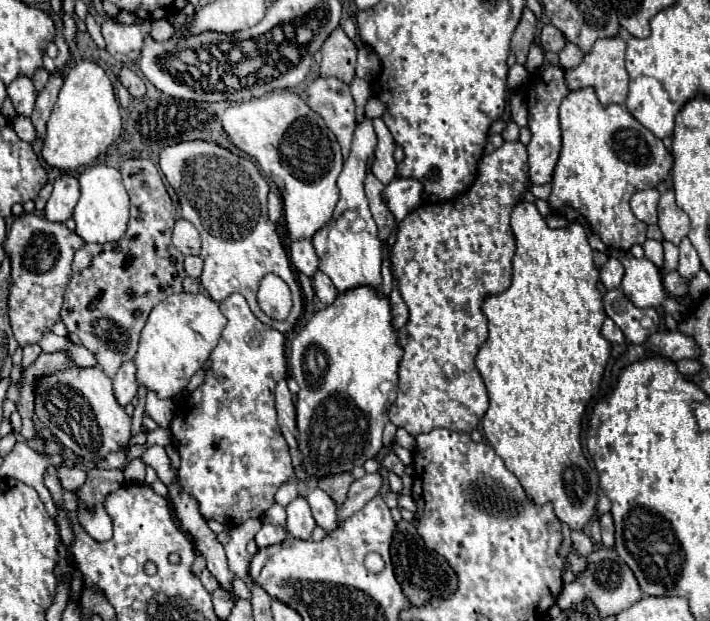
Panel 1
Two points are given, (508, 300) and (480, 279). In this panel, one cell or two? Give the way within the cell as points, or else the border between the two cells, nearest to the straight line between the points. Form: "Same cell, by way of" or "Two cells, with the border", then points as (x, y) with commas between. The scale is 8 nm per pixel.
Two cells, with the border (481, 348), (488, 339), (489, 334), (488, 321), (481, 309), (482, 302), (492, 294), (503, 292), (512, 283), (512, 258), (516, 251), (514, 236)

